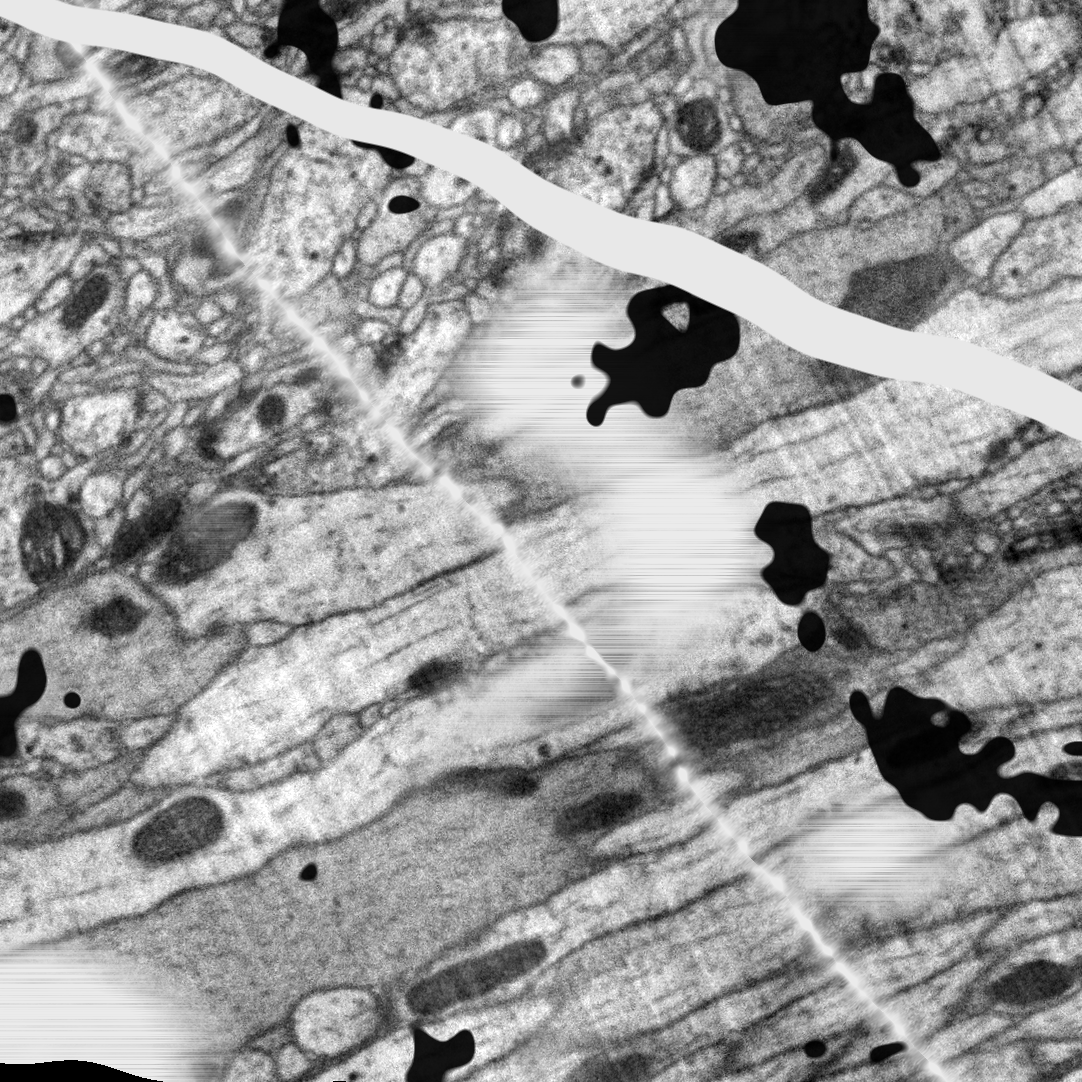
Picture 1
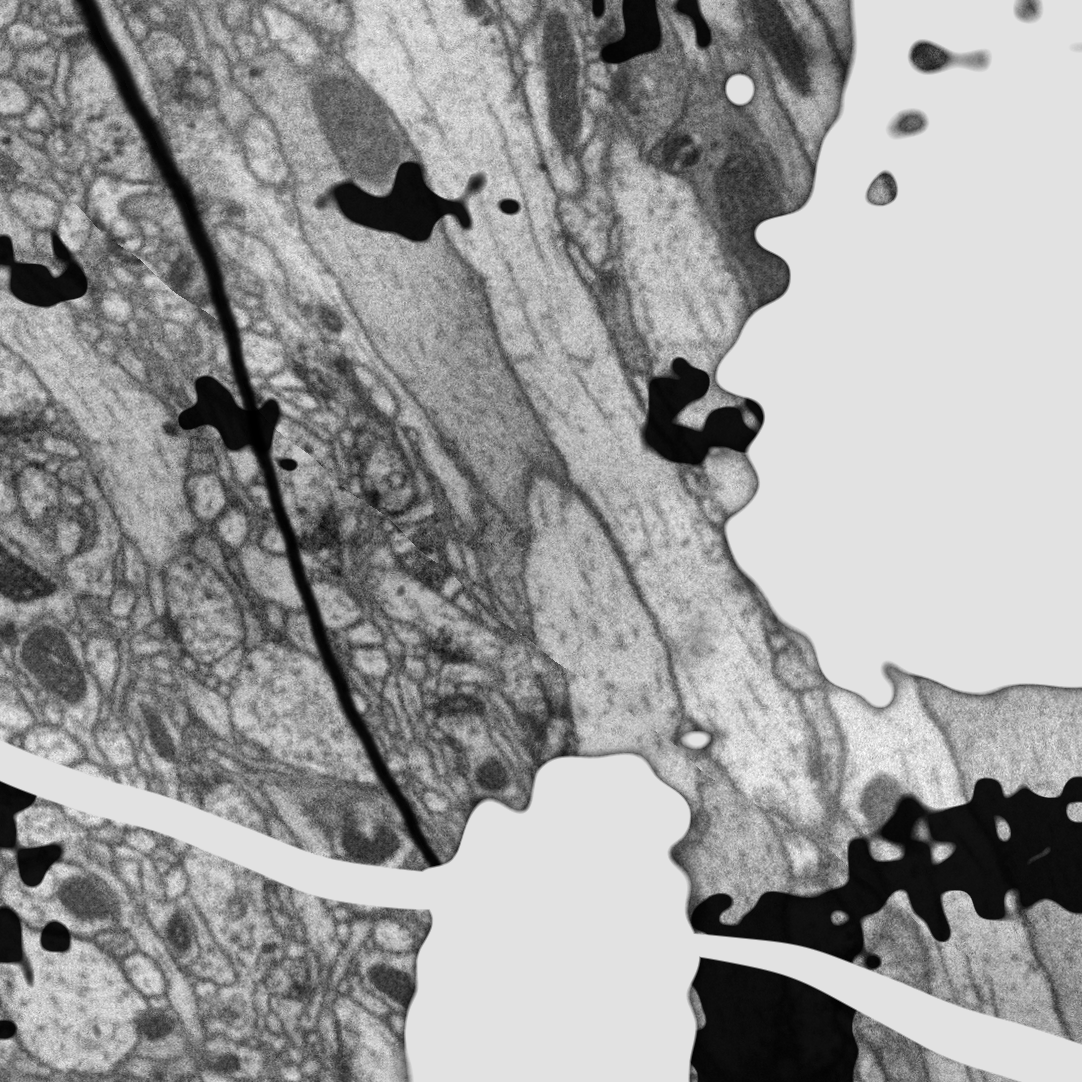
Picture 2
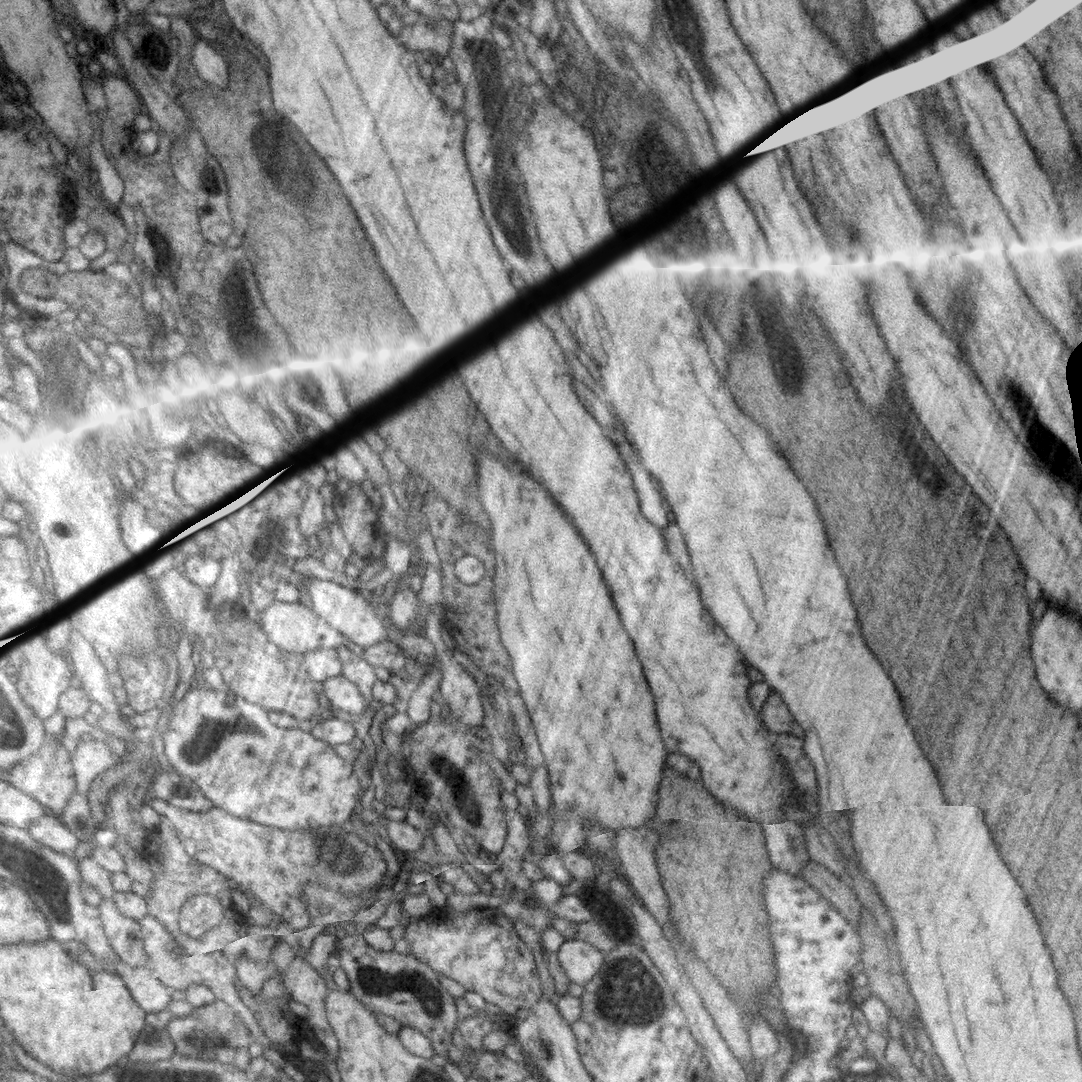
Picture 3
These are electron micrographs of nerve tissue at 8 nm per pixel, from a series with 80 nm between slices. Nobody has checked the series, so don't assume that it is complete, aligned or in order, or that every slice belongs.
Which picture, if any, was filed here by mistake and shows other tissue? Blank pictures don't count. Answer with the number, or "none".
none

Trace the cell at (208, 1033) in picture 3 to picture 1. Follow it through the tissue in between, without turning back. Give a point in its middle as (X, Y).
(193, 111)

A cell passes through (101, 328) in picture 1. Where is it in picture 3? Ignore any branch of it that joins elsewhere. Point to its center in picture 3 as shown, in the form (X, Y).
(399, 986)

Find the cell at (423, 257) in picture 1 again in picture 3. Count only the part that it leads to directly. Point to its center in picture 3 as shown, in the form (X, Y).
(293, 628)

